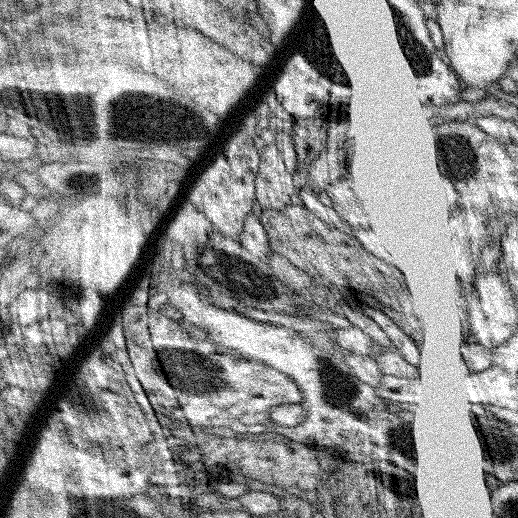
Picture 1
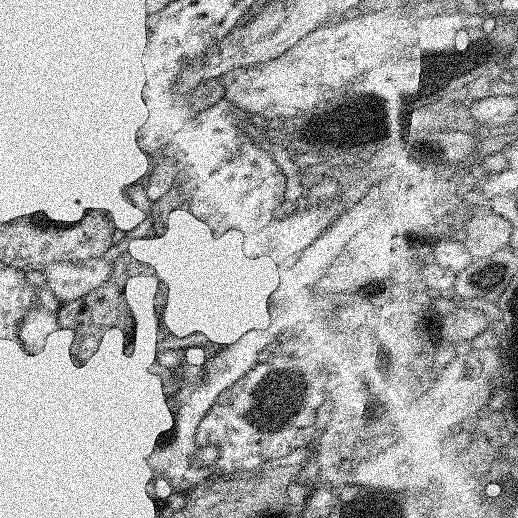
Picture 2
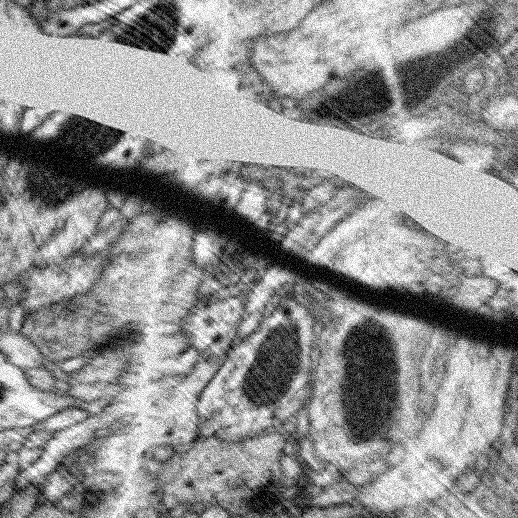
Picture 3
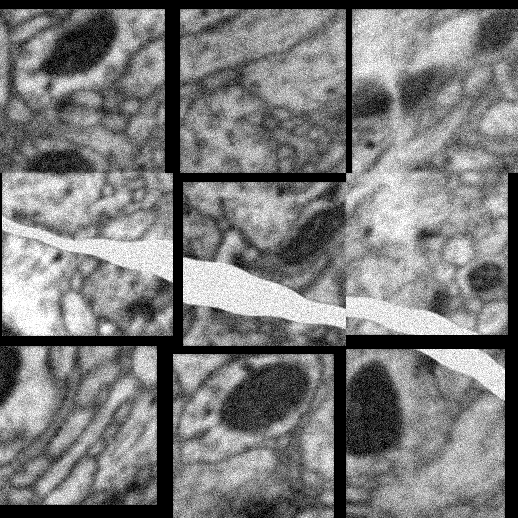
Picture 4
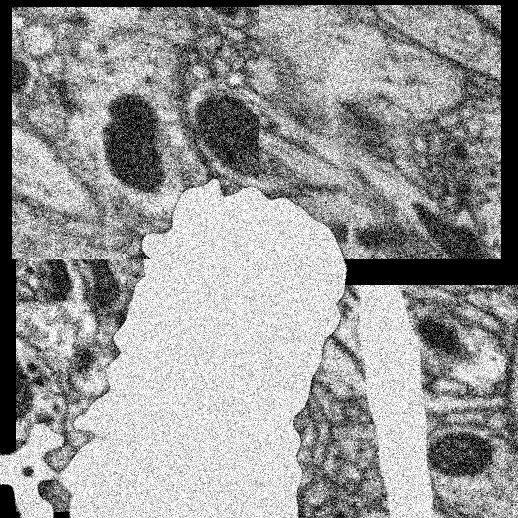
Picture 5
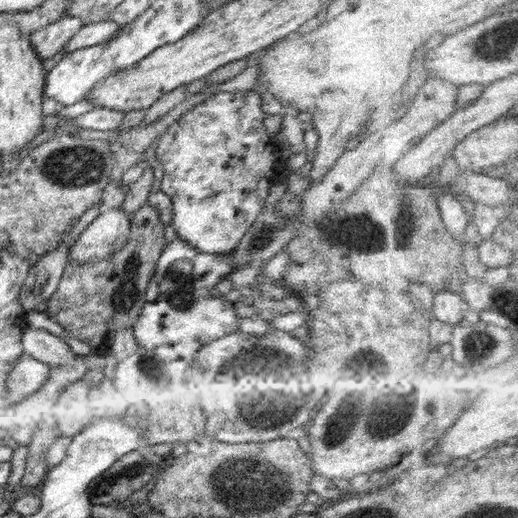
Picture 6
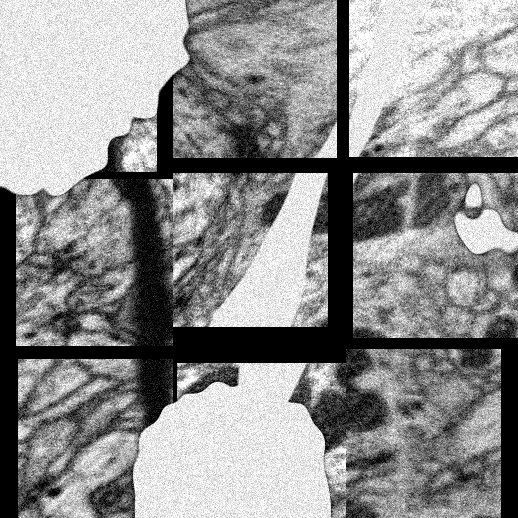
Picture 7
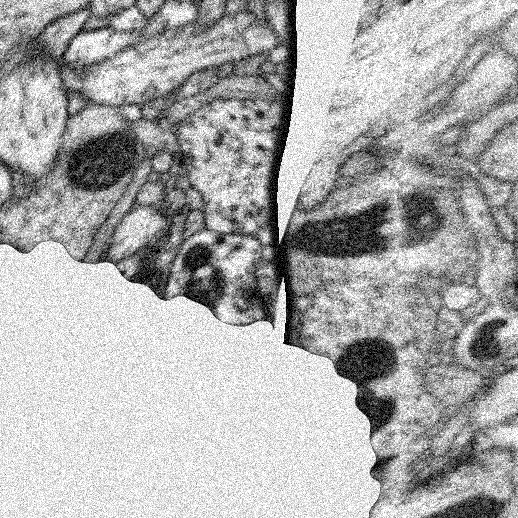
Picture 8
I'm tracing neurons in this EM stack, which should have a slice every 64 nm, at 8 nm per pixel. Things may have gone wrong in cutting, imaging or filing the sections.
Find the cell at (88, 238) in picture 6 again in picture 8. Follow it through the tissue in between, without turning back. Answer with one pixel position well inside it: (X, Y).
(139, 228)

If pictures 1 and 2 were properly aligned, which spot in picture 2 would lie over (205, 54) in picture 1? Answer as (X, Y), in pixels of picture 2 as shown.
(299, 55)

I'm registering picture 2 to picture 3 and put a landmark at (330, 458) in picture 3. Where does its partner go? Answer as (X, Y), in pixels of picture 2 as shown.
(334, 483)

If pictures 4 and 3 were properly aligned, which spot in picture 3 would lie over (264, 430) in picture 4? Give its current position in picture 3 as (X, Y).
(272, 413)

